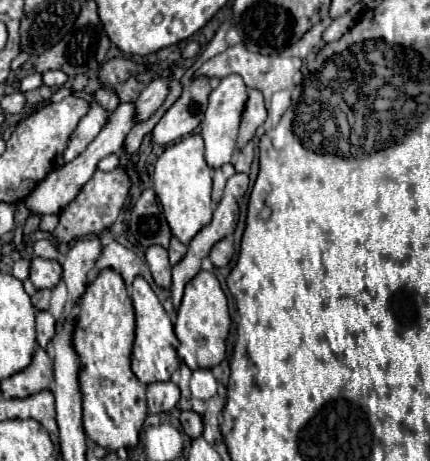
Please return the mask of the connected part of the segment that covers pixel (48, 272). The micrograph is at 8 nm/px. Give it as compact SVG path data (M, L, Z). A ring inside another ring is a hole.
M33 258L29 278L37 290L41 288L53 288L61 280L61 264L55 260L45 258Z

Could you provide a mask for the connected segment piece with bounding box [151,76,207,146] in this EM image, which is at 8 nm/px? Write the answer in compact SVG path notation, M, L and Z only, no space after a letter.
M195 78L151 132L151 142L167 146L193 132L207 110L207 78Z

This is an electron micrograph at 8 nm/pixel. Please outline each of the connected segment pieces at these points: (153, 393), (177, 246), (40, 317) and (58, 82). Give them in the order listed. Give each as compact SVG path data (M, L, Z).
M171 380L147 384L147 406L151 414L169 412L171 408L175 408L177 400L179 400L179 388Z
M173 236L171 238L171 246L169 246L169 262L171 262L171 266L177 264L185 256L185 252L187 252L187 248Z
M37 312L37 342L41 348L55 336L55 318L49 312Z
M47 70L43 72L43 84L45 86L63 86L67 82L67 74L59 72L59 70Z

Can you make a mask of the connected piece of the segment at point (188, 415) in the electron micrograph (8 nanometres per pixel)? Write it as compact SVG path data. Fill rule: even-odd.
M181 412L179 420L189 438L199 438L203 434L203 420L197 412Z

